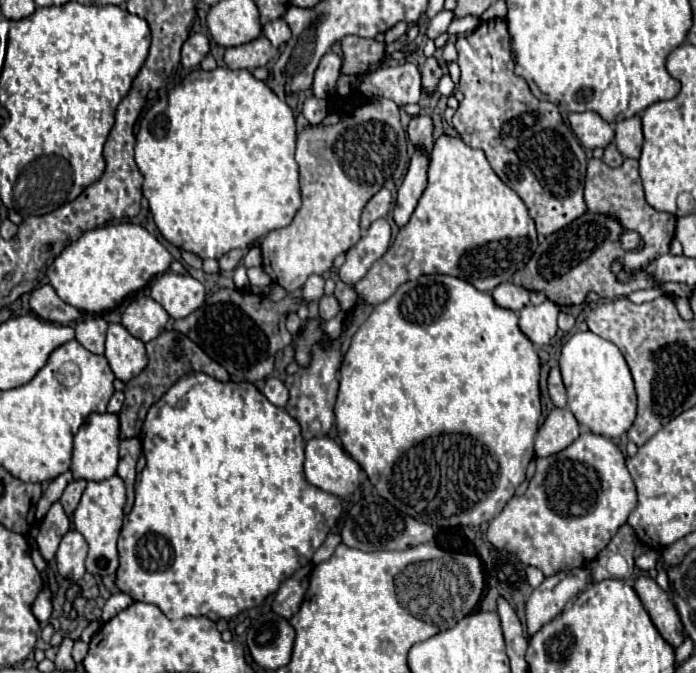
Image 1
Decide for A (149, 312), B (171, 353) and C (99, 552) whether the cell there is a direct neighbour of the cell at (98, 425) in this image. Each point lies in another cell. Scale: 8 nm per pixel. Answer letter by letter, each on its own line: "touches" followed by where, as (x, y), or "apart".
A: apart
B: touches (119, 427)
C: touches (101, 480)

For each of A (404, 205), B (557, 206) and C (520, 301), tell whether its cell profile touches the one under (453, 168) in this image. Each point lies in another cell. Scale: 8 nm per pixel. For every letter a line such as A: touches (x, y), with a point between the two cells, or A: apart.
A: touches (423, 189)
B: touches (517, 196)
C: touches (500, 284)

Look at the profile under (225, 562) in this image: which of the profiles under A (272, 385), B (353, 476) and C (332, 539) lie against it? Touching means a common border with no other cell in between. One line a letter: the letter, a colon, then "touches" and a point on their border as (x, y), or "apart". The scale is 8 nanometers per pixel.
A: touches (269, 400)
B: touches (313, 484)
C: touches (320, 546)

